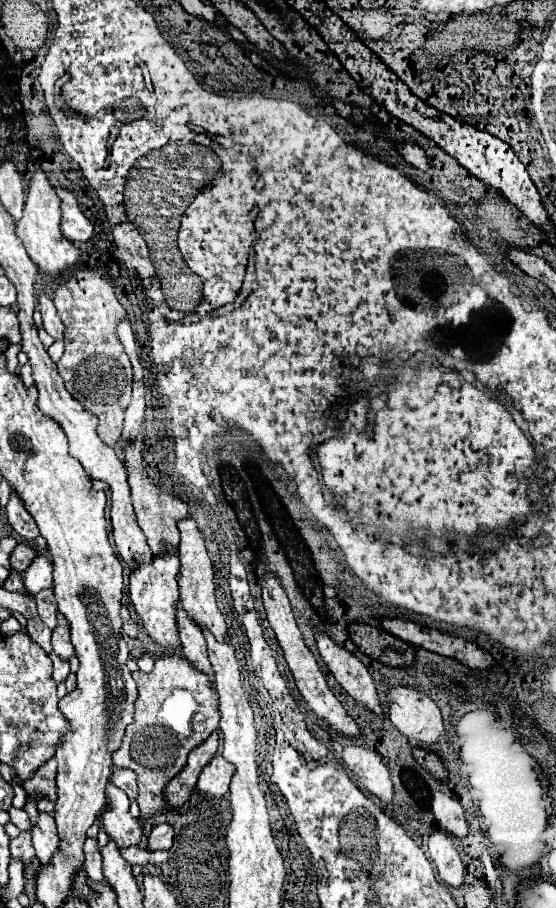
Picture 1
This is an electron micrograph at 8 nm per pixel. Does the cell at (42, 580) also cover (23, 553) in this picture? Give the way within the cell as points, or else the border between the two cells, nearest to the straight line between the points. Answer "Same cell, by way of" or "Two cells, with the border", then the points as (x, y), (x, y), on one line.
Two cells, with the border (22, 575), (30, 567), (30, 564), (33, 564), (33, 561), (39, 555)

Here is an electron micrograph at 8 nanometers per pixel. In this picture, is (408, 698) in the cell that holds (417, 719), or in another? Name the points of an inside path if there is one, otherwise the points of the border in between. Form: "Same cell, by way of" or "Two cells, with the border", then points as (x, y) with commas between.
Same cell, by way of (409, 710)

